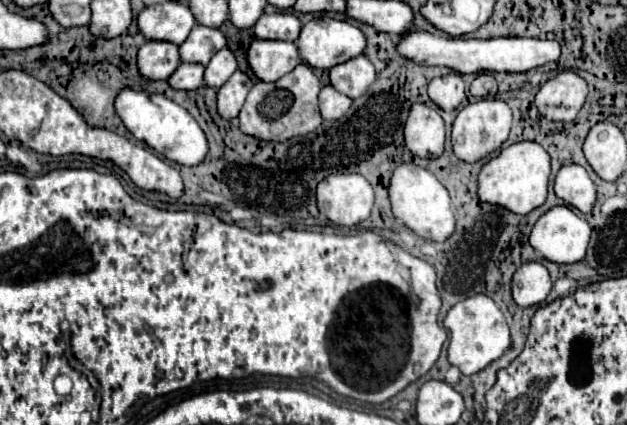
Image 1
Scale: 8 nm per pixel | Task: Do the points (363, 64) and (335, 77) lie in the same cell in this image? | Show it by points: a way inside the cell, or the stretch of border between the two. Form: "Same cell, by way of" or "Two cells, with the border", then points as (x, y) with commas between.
Same cell, by way of (335, 76)

